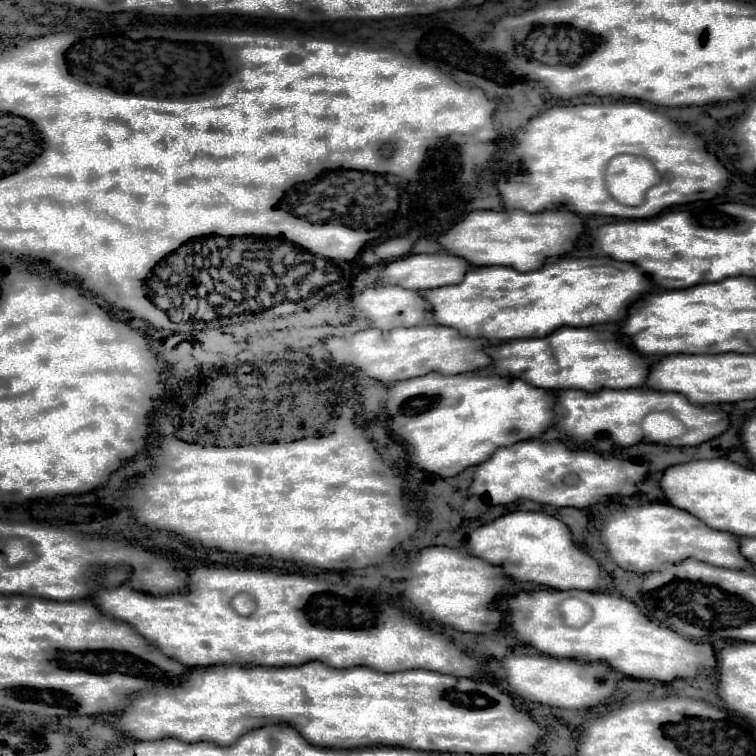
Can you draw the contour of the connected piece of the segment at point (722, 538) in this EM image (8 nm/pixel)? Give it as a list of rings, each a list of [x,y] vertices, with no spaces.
[[[651,502],[633,508],[621,504],[609,506],[607,516],[603,518],[601,540],[609,548],[609,554],[617,566],[637,574],[663,570],[665,564],[681,564],[687,558],[697,558],[699,562],[733,570],[753,568],[753,564],[741,554],[739,538],[735,534],[713,530],[697,516],[665,502]]]

